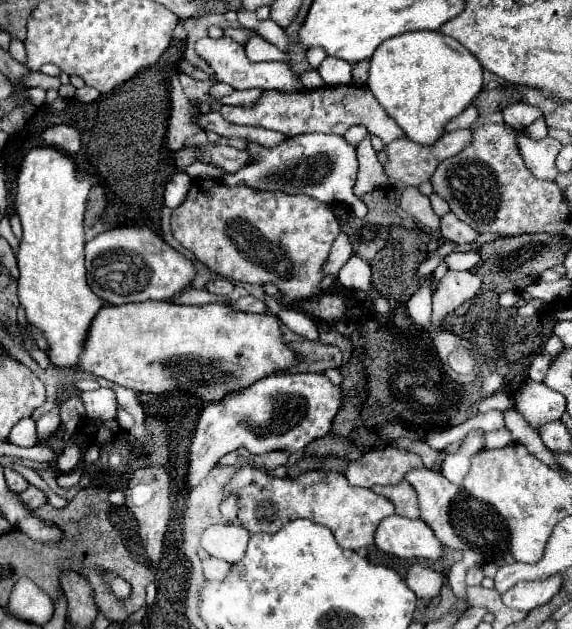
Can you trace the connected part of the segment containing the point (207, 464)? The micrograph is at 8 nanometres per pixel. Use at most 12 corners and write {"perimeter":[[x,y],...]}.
{"perimeter":[[269,375],[205,405],[193,489],[223,455],[295,453],[331,431],[341,385]]}

